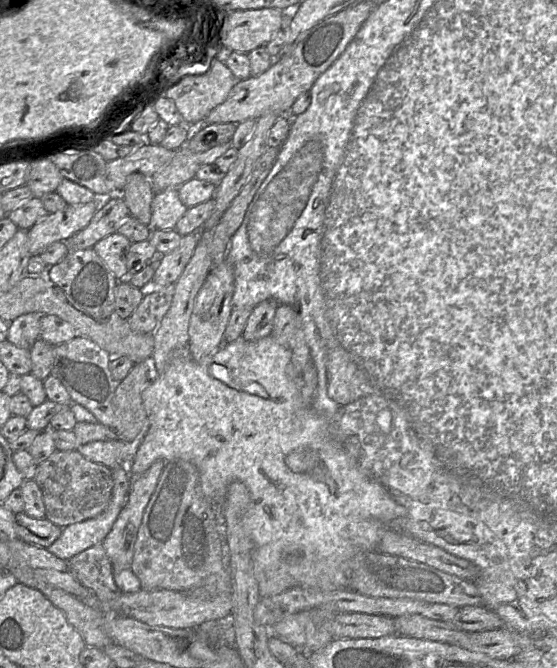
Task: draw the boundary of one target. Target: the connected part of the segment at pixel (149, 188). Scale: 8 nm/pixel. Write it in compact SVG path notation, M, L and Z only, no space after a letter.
M141 172L131 173L121 191L130 215L146 225L150 225L154 194L155 190L149 177Z

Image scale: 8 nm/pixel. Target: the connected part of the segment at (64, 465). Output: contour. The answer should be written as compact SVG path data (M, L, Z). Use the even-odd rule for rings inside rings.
M56 449L37 465L34 480L43 495L46 518L61 528L102 513L109 504L113 488L112 470L86 459L76 450Z

